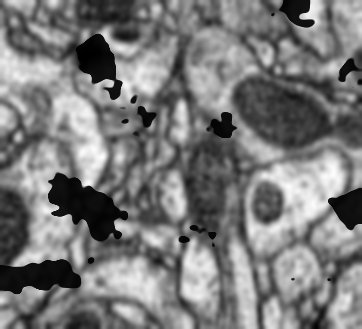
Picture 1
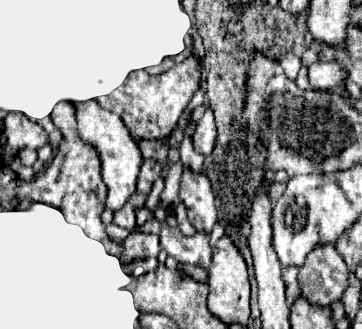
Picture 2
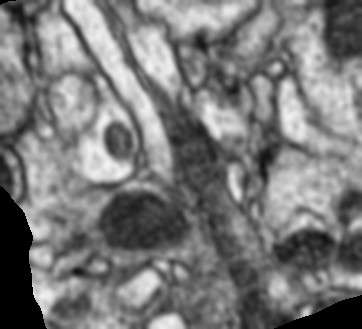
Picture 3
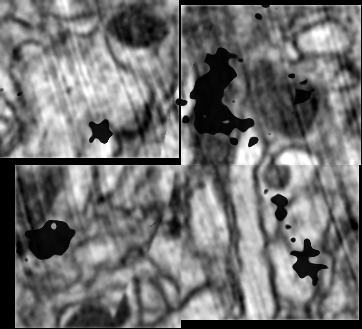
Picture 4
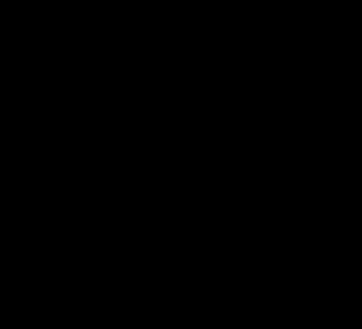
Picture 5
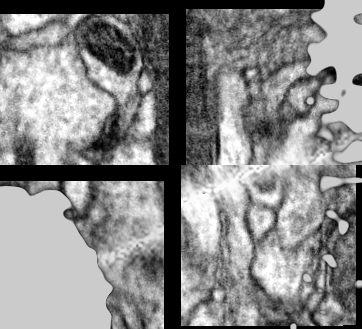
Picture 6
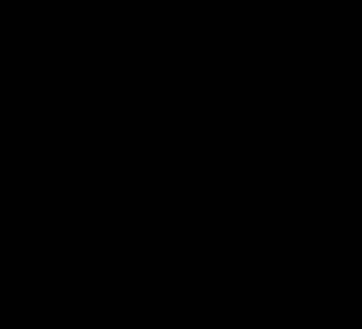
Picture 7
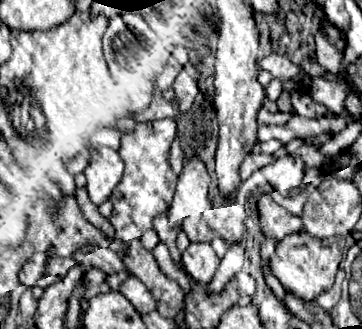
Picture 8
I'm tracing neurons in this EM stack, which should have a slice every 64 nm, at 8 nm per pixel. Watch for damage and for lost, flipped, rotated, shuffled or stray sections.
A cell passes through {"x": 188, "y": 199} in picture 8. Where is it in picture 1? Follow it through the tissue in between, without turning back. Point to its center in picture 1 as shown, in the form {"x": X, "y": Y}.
{"x": 200, "y": 277}

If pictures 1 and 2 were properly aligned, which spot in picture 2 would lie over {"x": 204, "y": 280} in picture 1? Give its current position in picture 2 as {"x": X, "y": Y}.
{"x": 233, "y": 293}

